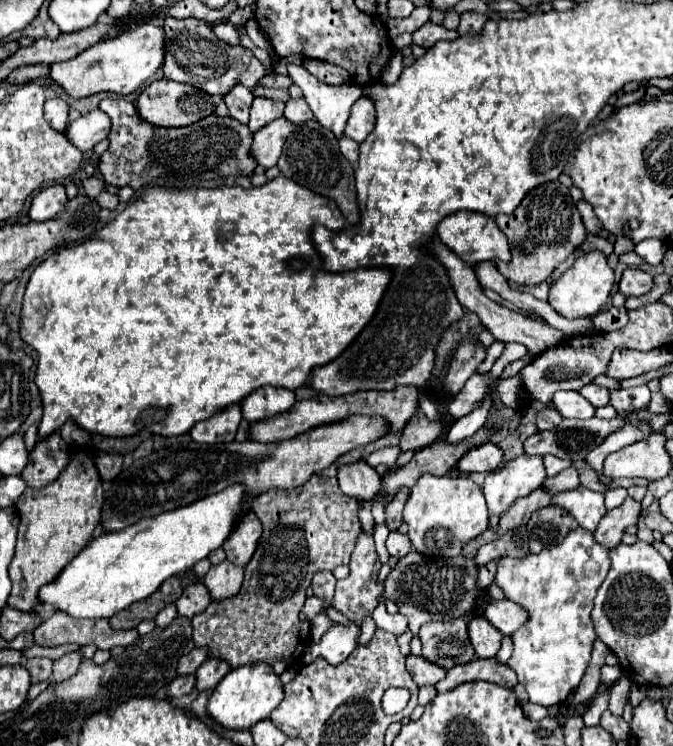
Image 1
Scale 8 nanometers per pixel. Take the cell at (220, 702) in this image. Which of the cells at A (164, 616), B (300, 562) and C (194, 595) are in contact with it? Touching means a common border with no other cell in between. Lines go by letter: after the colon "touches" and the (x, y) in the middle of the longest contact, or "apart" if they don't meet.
A: apart
B: touches (255, 663)
C: apart

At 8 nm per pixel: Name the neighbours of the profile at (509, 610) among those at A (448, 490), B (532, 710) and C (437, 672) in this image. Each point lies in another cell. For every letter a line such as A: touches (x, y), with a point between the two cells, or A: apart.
A: apart
B: apart
C: apart

